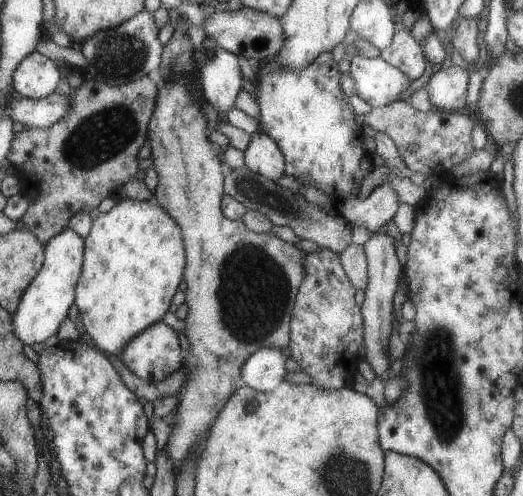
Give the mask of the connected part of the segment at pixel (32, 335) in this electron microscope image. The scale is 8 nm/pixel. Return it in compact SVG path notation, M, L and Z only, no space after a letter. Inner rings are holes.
M66 228L45 246L45 260L39 274L24 292L18 307L11 316L13 336L22 345L42 344L57 335L68 310L75 303L75 287L80 277L85 252L85 240Z

